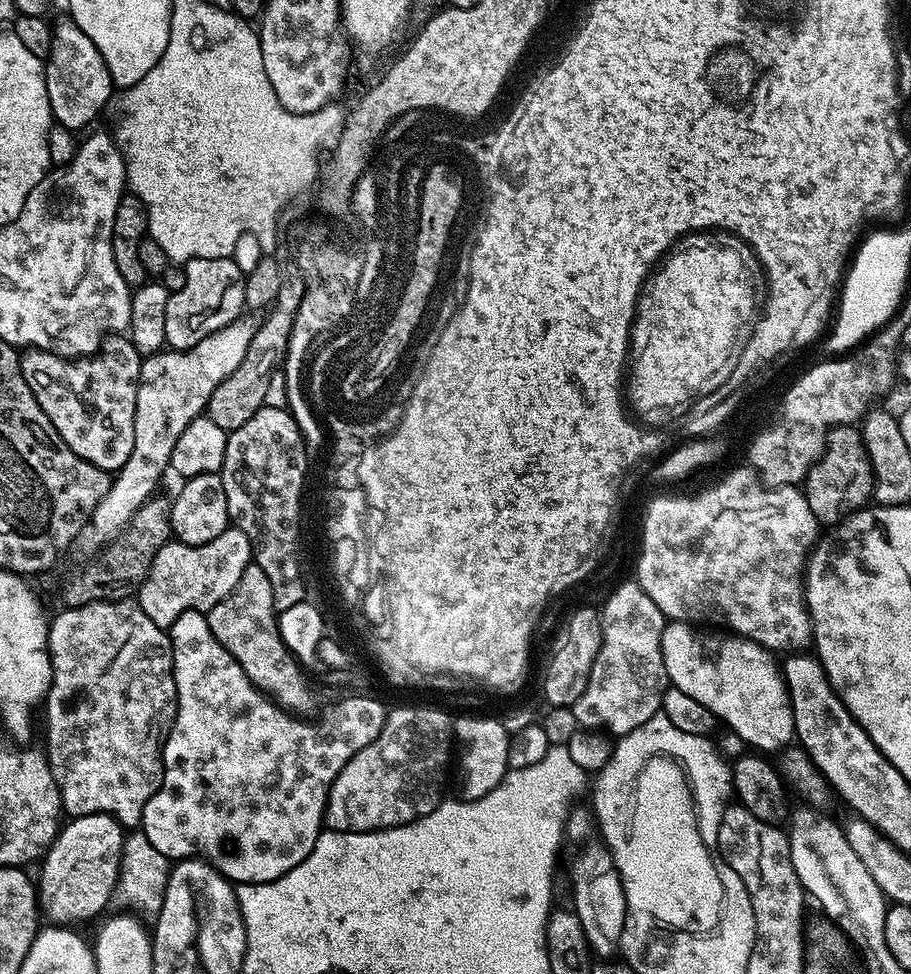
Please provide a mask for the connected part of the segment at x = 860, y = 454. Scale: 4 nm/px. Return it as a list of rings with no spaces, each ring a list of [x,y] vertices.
[[[841,426],[829,432],[824,453],[809,468],[802,481],[802,491],[810,502],[810,510],[814,510],[817,521],[824,526],[835,525],[851,512],[859,512],[873,499],[872,463],[859,427]]]

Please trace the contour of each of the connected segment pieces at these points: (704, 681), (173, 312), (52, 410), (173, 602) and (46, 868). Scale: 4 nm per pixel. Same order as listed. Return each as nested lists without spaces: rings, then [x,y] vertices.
[[[671,621],[662,636],[663,662],[669,683],[696,702],[706,706],[716,718],[734,731],[749,747],[773,754],[793,743],[795,728],[788,687],[769,649],[735,634],[700,636],[699,629],[685,621]]]
[[[198,258],[183,265],[184,285],[182,290],[171,293],[166,302],[166,338],[165,345],[177,352],[193,348],[210,333],[222,330],[227,324],[241,319],[245,311],[244,281],[245,269],[235,264],[235,259]]]
[[[120,338],[112,343],[96,355],[83,358],[56,356],[53,352],[39,350],[25,351],[20,357],[22,372],[30,386],[32,397],[36,399],[38,406],[42,406],[66,446],[70,446],[86,462],[109,474],[123,466],[126,458],[130,458],[130,450],[134,450],[134,406],[142,363],[142,354],[132,345],[131,339]]]
[[[235,526],[228,527],[225,532],[218,534],[218,538],[205,544],[184,544],[181,540],[169,539],[168,543],[162,546],[162,550],[156,552],[152,569],[138,589],[138,603],[159,628],[171,629],[173,622],[182,614],[191,611],[207,613],[219,600],[230,595],[234,586],[238,586],[242,572],[246,570],[248,564],[253,563],[253,560],[250,538],[242,529]]]
[[[106,812],[69,819],[39,865],[38,904],[43,915],[52,922],[88,920],[98,915],[107,906],[112,891],[117,891],[125,839],[120,821]]]

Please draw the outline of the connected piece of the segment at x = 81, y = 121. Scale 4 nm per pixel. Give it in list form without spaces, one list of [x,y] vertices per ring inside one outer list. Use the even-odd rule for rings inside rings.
[[[68,18],[52,29],[52,53],[46,57],[44,77],[53,121],[73,130],[92,126],[87,124],[99,118],[100,111],[114,93],[112,75],[102,54],[98,54],[98,46],[94,46],[94,42],[90,42],[90,38]]]

